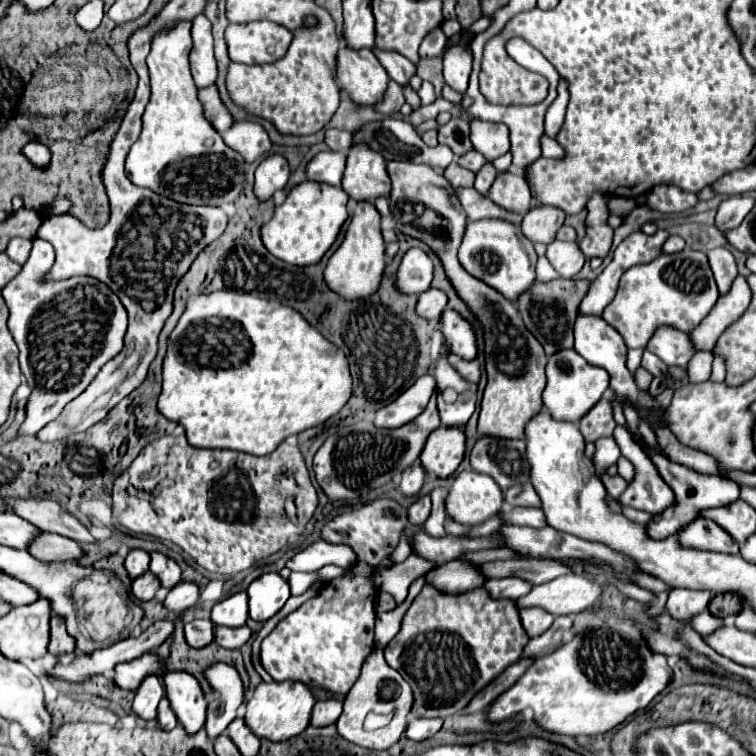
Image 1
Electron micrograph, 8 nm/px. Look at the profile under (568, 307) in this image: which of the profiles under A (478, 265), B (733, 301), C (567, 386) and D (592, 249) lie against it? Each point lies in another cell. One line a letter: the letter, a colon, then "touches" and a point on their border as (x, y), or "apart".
A: touches (525, 290)
B: apart
C: touches (560, 349)
D: apart

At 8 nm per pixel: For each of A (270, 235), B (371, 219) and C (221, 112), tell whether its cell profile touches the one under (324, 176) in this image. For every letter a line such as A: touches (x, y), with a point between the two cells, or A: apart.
A: touches (323, 183)
B: apart
C: apart

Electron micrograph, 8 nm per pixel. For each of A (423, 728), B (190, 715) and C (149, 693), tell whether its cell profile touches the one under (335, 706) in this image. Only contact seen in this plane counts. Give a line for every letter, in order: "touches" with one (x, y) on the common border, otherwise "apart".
A: apart
B: apart
C: apart

